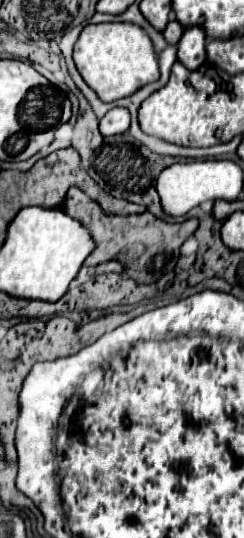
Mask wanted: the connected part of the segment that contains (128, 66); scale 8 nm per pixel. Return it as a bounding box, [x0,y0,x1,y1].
[73,23,159,101]

